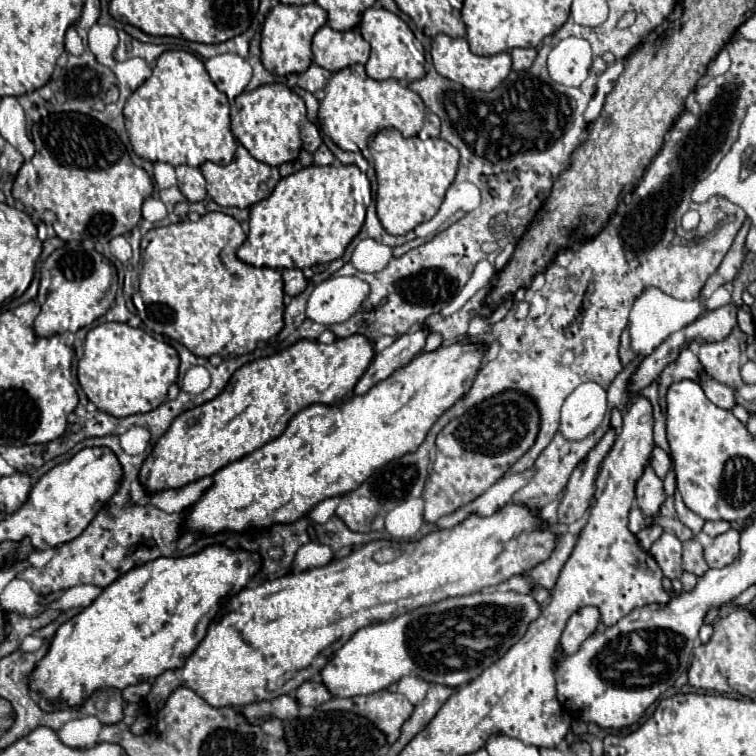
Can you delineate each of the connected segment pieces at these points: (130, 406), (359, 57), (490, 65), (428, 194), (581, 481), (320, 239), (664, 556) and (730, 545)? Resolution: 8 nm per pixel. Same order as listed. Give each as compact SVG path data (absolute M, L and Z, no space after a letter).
M107 322L91 328L85 336L83 358L77 364L77 378L87 398L111 416L151 412L167 400L167 390L177 382L179 354L167 342L155 340L141 328L121 322Z
M323 26L313 36L313 62L329 72L343 70L351 64L365 64L369 46L359 30L337 32Z
M439 34L433 40L433 48L431 48L431 56L433 56L433 64L435 70L457 82L463 84L469 90L483 90L483 92L491 92L495 86L499 86L503 82L503 78L507 78L509 70L511 70L511 56L509 52L501 52L495 56L477 56L469 50L469 44L465 38L451 38L447 34Z
M385 128L369 144L369 150L377 172L377 216L383 228L393 236L401 236L411 232L417 224L431 220L437 214L447 188L455 180L459 166L457 148L443 138L403 138L399 130Z
M609 430L599 440L599 446L595 446L595 450L591 454L587 454L587 458L573 470L573 474L567 482L567 492L559 506L559 514L557 514L559 524L569 526L569 524L577 522L589 508L589 500L595 492L595 476L599 472L601 460L611 450L613 442L615 442L615 432Z
M353 164L303 168L281 178L269 198L251 206L249 236L237 256L251 266L267 268L307 268L333 262L359 234L372 201L366 173Z
M663 532L663 536L657 542L653 542L653 546L649 548L649 554L657 560L665 578L669 578L669 580L681 578L681 574L683 574L683 568L681 568L683 544L679 542L677 536Z
M739 530L719 534L709 548L705 548L705 560L709 568L723 568L731 564L739 554Z

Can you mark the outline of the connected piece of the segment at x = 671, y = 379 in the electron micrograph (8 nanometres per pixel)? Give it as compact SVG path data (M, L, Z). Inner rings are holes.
M687 348L679 354L679 358L671 364L665 366L665 370L661 372L659 376L659 404L661 404L661 410L665 412L667 410L667 402L665 402L665 396L667 396L667 388L675 382L681 382L681 380L693 380L693 382L701 382L701 374L705 374L705 368L701 366L699 358Z

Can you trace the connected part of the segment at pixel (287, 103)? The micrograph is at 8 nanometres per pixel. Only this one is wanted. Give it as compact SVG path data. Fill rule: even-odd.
M265 84L253 92L243 92L231 102L231 130L249 154L269 166L291 162L301 152L299 126L305 120L305 102L285 84Z

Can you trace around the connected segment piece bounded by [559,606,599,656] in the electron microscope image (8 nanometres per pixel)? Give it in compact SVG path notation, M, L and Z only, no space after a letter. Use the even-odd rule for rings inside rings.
M593 606L579 608L567 622L561 642L559 642L559 652L561 654L575 654L579 646L597 630L599 624L599 610Z

